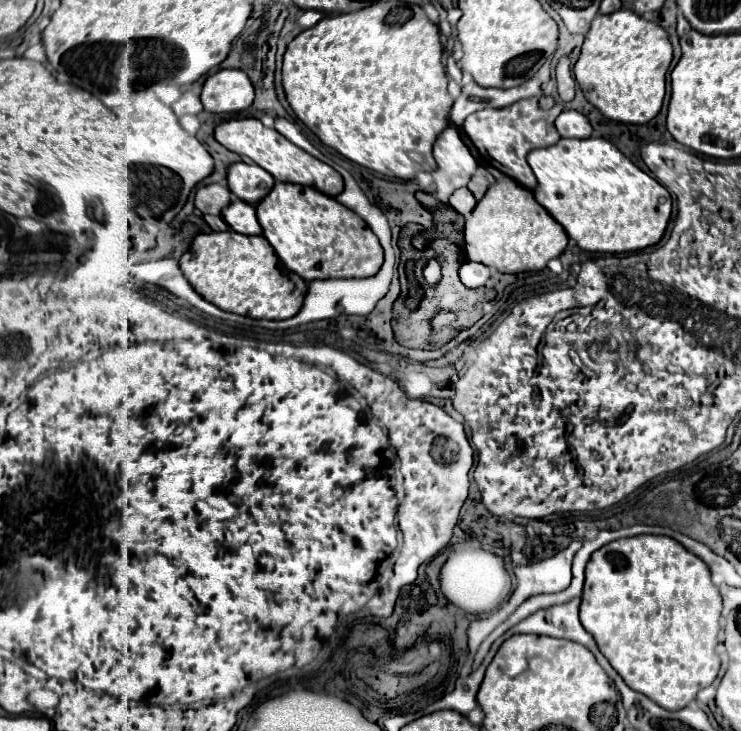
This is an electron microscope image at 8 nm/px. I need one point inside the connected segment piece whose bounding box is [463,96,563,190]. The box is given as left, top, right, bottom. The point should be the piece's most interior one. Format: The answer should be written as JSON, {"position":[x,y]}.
{"position":[504,137]}

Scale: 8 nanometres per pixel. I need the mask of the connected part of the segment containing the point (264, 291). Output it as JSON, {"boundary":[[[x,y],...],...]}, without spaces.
{"boundary":[[[233,230],[197,234],[179,260],[189,284],[217,308],[249,318],[285,320],[299,312],[307,282],[287,270],[263,236],[245,236]]]}

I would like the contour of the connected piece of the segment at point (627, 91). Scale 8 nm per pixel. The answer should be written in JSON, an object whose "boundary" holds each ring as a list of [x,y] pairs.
{"boundary":[[[617,10],[607,16],[597,16],[573,66],[575,80],[583,96],[609,120],[625,124],[647,124],[663,104],[665,74],[673,60],[673,48],[667,32],[631,10]]]}

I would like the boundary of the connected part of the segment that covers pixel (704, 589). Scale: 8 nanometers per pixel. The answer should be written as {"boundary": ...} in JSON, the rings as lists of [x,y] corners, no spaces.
{"boundary":[[[667,536],[621,538],[599,548],[585,570],[581,600],[581,624],[595,638],[603,656],[623,676],[625,684],[643,692],[667,710],[685,708],[701,688],[707,688],[719,674],[715,654],[721,618],[721,594],[713,586],[707,564]]]}

